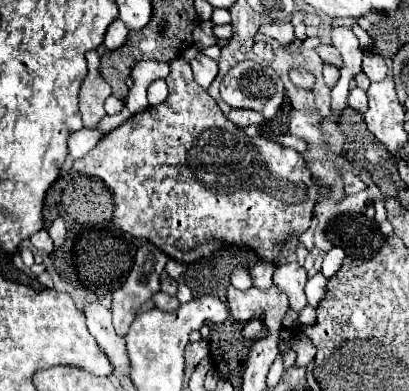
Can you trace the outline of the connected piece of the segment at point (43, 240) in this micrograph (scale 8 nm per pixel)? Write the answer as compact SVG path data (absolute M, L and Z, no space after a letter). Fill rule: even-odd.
M40 230L40 232L36 232L34 236L30 236L30 242L32 242L32 246L34 246L36 250L42 250L42 252L52 252L52 250L54 250L52 240L50 240L50 236L48 236L46 230Z

